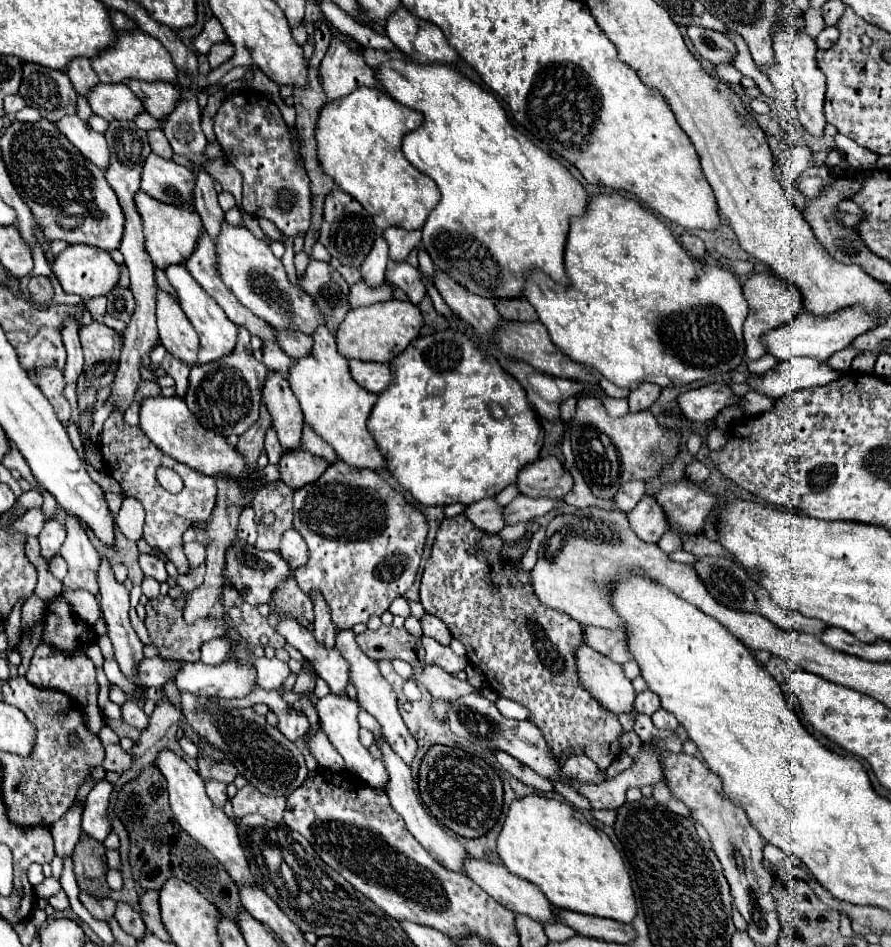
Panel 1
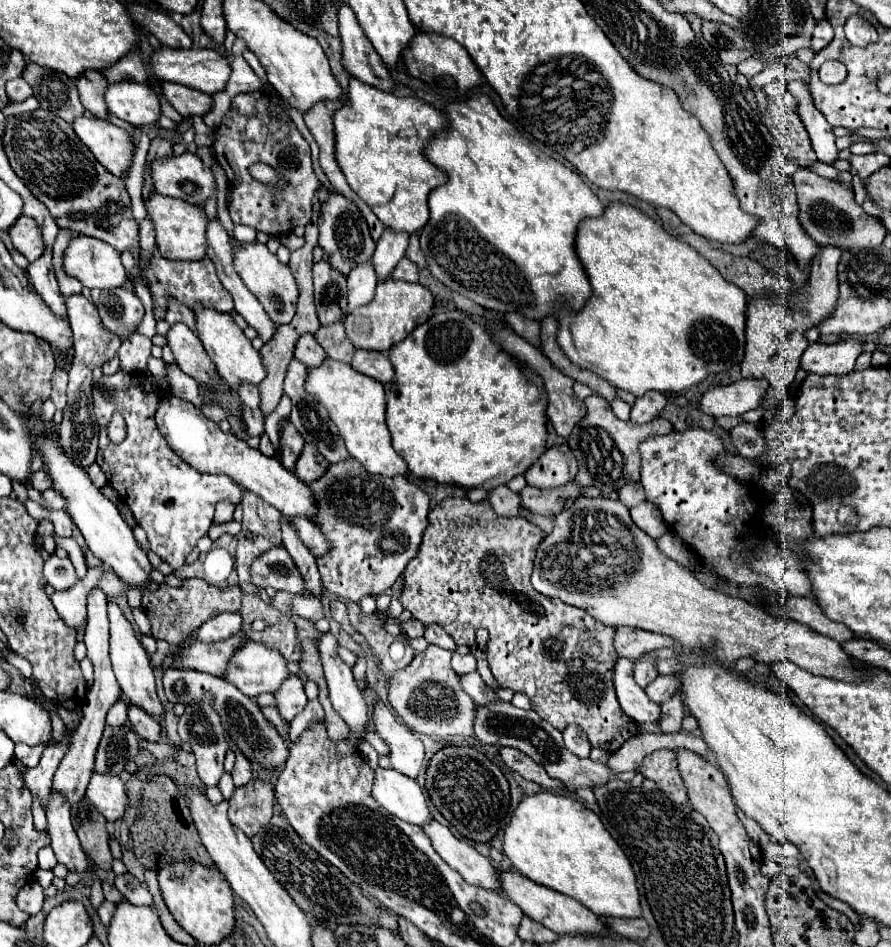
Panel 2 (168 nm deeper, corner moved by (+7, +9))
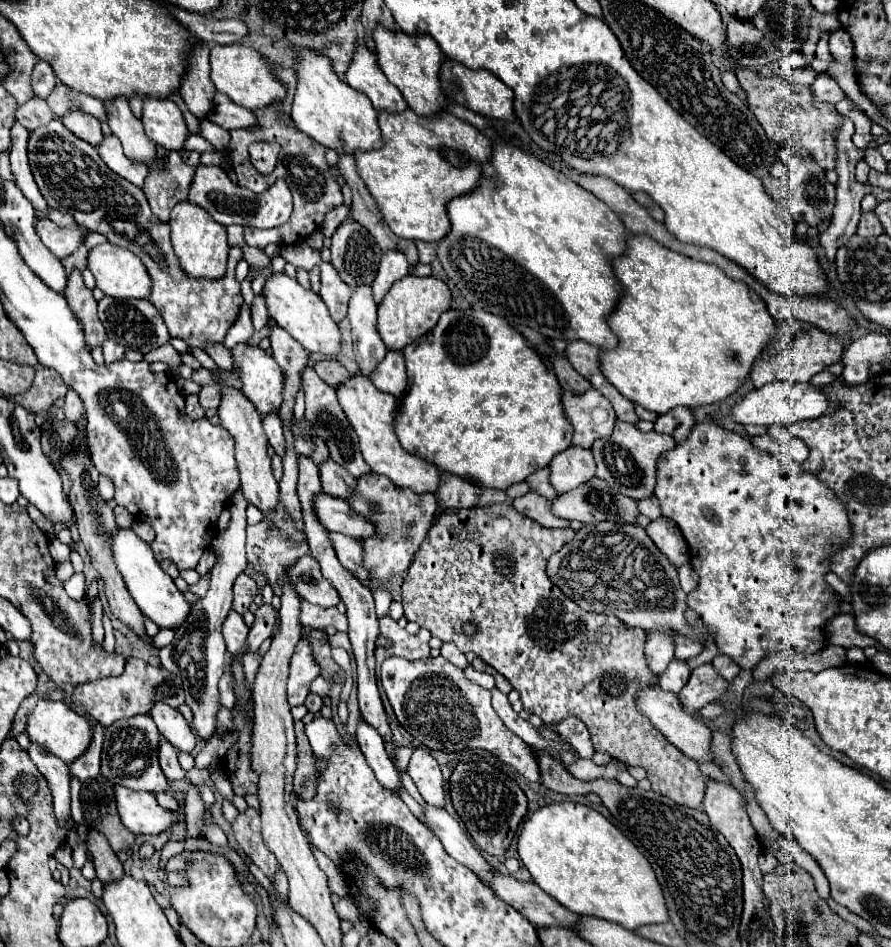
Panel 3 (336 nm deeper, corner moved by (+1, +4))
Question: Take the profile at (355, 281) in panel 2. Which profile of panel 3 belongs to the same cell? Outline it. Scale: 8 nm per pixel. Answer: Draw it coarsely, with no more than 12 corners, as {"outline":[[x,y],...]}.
{"outline":[[371,285],[355,287],[349,301],[353,349],[369,375],[387,347],[377,335]]}

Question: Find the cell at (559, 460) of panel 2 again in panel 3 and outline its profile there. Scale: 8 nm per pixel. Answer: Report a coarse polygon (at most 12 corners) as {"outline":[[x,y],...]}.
{"outline":[[569,447],[555,455],[549,481],[557,493],[595,475],[589,449]]}

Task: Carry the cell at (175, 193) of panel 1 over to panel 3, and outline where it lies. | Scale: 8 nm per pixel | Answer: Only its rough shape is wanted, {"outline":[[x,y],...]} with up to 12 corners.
{"outline":[[221,167],[195,169],[187,201],[221,225],[287,223],[285,181],[257,195]]}

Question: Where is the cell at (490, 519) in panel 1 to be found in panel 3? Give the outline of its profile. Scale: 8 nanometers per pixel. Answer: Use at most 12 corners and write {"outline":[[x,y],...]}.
{"outline":[[533,491],[513,499],[513,509],[543,527],[567,527],[549,501]]}

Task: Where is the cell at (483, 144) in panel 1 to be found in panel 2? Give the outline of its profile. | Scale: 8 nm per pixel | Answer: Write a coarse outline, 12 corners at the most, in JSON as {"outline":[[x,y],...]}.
{"outline":[[491,98],[449,104],[421,250],[449,290],[541,322],[591,284],[605,206]]}

